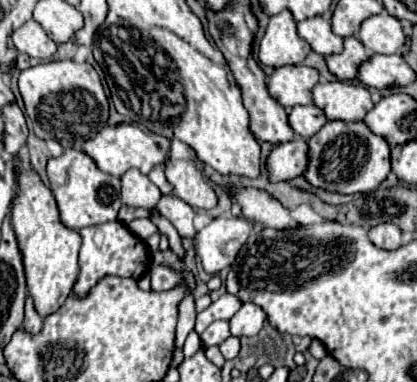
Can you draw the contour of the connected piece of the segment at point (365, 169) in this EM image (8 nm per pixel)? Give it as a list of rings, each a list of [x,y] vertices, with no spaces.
[[[327,122],[313,138],[307,140],[307,172],[305,180],[321,190],[339,194],[357,194],[375,190],[391,172],[389,144],[373,134],[363,122]]]

